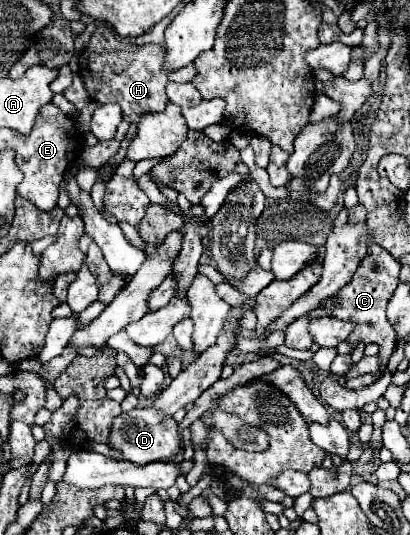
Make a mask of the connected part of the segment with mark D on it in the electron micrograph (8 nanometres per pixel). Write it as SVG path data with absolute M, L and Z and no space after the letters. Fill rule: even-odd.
M135 408L127 414L119 414L115 418L115 424L111 428L111 448L121 450L123 460L129 460L133 464L149 464L155 460L167 460L177 456L181 448L181 434L175 420L163 420L153 408Z

